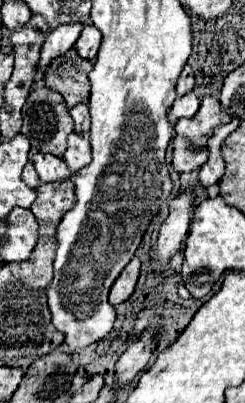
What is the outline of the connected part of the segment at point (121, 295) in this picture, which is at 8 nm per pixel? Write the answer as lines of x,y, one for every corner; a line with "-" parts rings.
135,256
135,258
123,268
121,276
119,276
119,278
115,280
115,284
111,286
109,302
111,302
113,306
125,302
125,300
133,294
133,290
135,290
135,286
137,286
137,280
139,280
139,270
141,270
141,260

